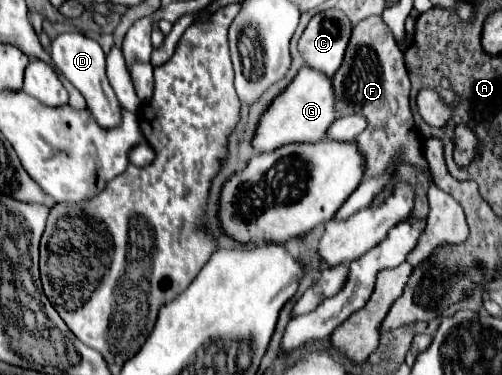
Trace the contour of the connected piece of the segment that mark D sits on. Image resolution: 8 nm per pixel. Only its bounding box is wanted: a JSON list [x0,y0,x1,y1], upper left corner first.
[50,33,122,129]

